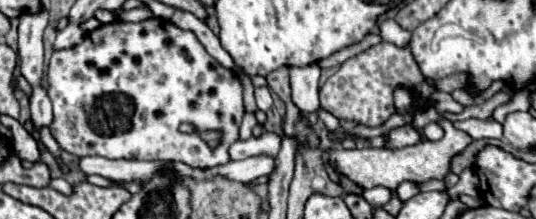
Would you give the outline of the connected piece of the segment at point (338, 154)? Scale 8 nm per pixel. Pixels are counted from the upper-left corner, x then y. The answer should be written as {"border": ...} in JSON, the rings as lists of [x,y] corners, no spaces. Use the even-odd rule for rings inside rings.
{"border":[[[424,106],[417,111],[414,115],[413,125],[416,128],[423,129],[429,123],[437,122],[444,130],[442,140],[438,140],[438,142],[418,142],[414,146],[406,146],[406,148],[400,148],[400,150],[388,150],[388,148],[330,150],[330,164],[334,166],[336,172],[354,180],[360,188],[386,186],[390,190],[396,190],[398,184],[404,182],[404,180],[410,180],[414,184],[422,184],[430,178],[440,178],[442,180],[450,172],[452,156],[460,154],[470,144],[470,136],[466,132],[454,128],[454,124],[438,114],[432,106]]]}

